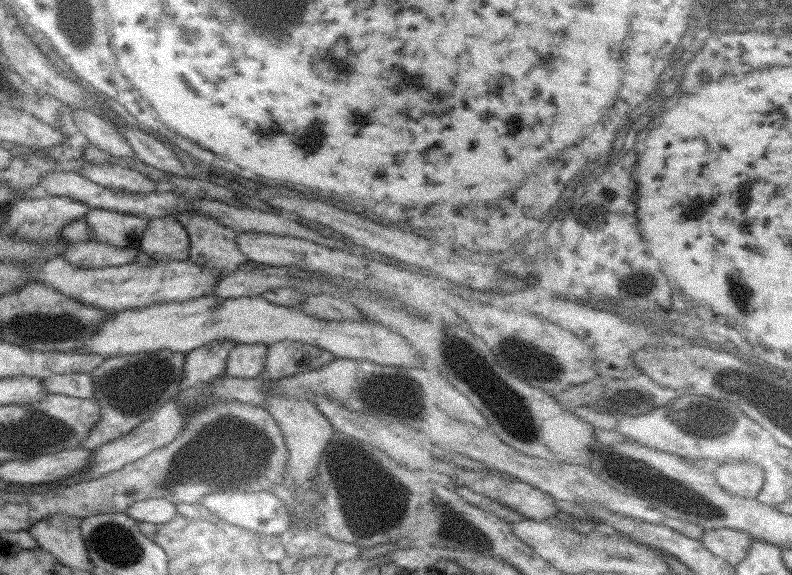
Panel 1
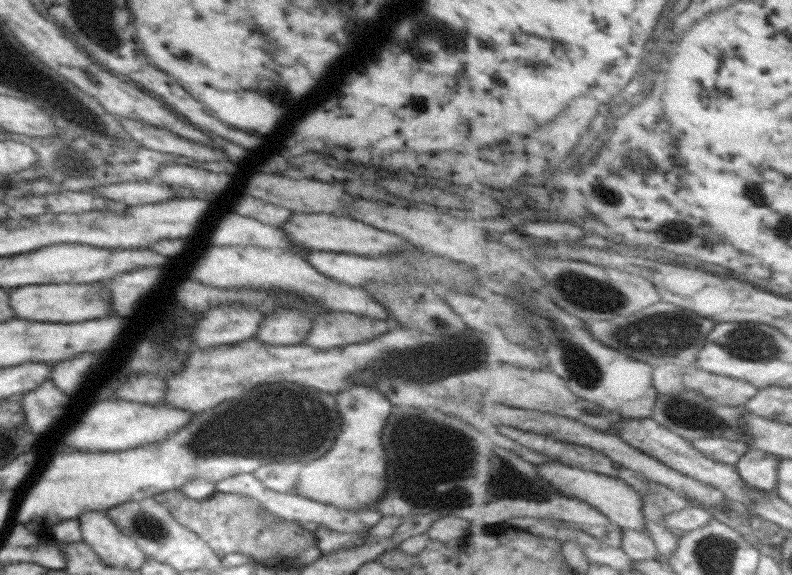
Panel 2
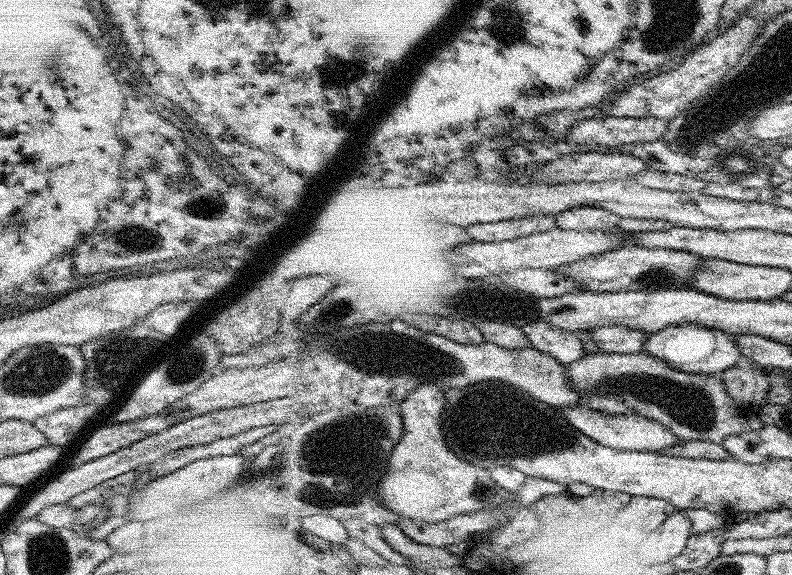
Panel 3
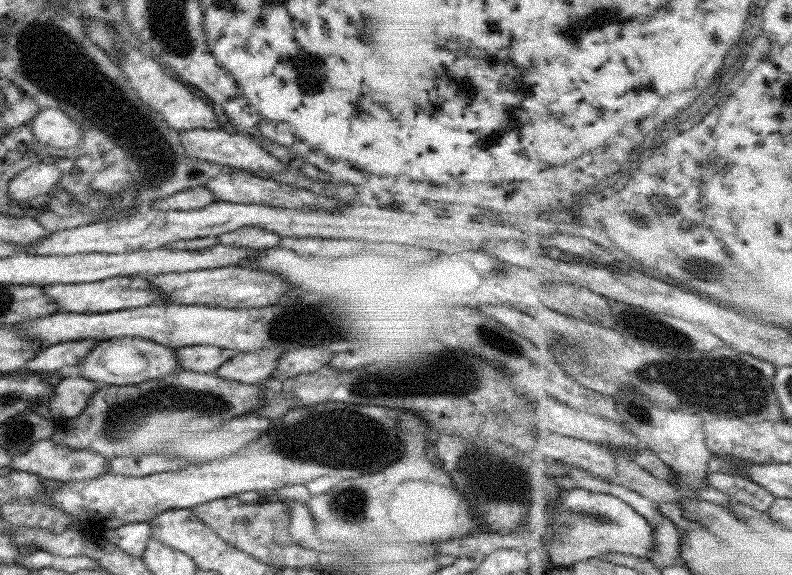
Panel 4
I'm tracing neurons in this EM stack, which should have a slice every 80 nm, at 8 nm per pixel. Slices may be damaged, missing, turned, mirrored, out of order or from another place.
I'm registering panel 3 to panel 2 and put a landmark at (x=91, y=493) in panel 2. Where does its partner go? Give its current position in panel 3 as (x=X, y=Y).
(x=681, y=485)

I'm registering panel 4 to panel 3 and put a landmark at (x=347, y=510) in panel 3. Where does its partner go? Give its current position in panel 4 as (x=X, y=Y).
(x=486, y=538)

